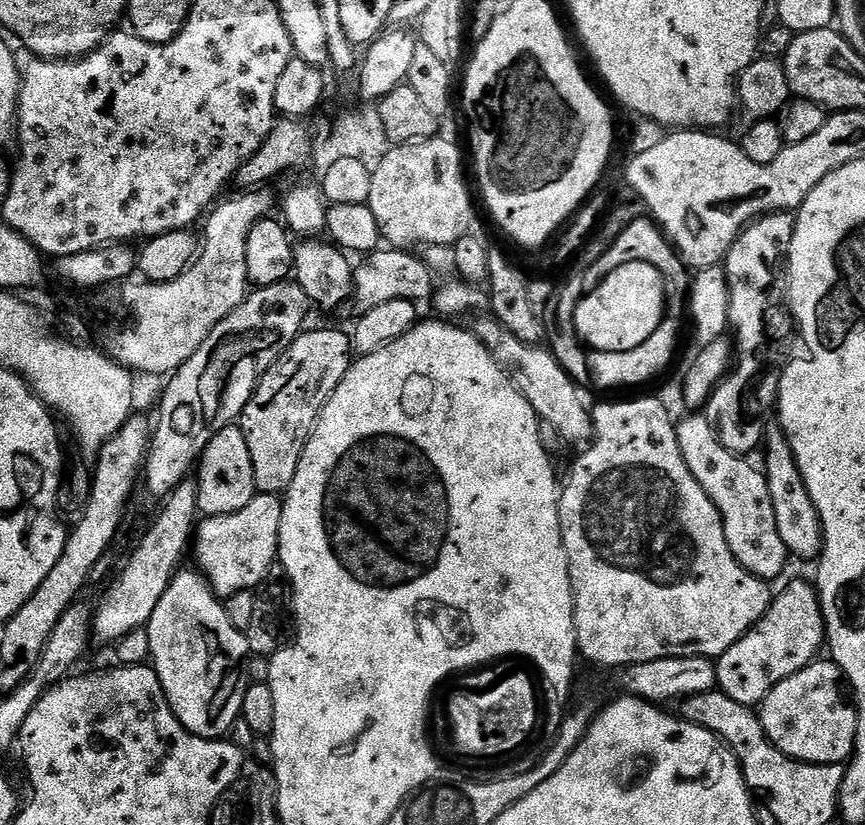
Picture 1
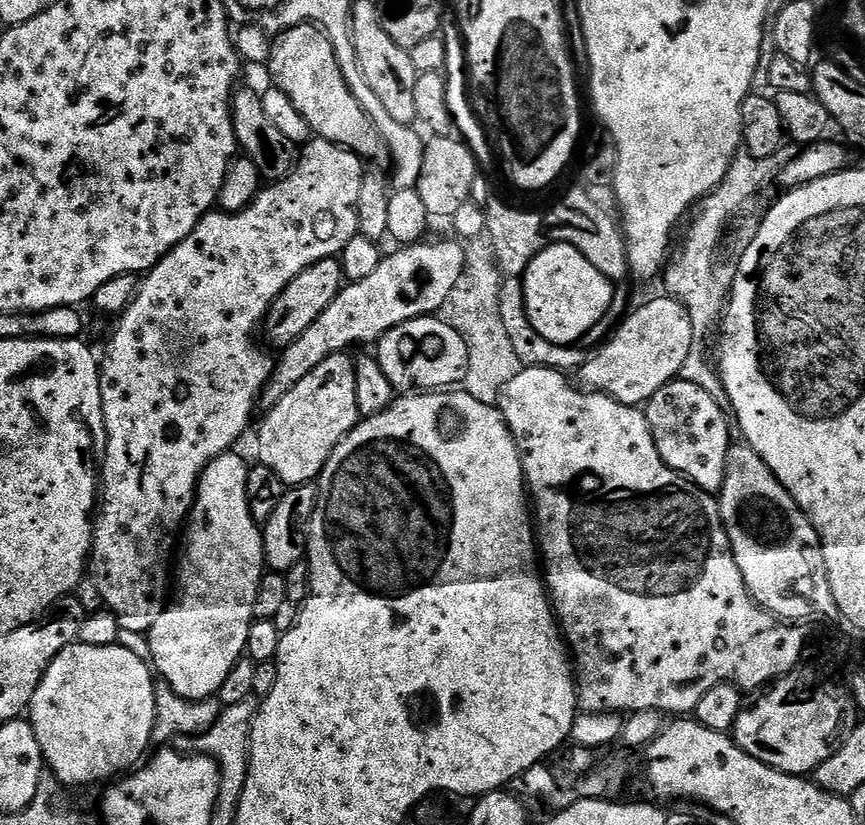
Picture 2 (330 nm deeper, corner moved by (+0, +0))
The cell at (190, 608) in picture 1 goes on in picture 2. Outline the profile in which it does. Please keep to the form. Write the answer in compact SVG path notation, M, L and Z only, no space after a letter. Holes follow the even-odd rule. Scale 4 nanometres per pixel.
M236 450L223 452L201 474L200 483L196 486L196 503L186 521L182 551L174 572L174 599L165 607L158 622L154 622L152 629L146 633L148 648L152 651L150 660L159 679L166 681L178 696L187 700L215 697L222 682L226 682L230 670L234 670L234 666L245 655L250 626L256 619L258 586L266 571L264 534L261 525L250 514L250 502L246 498L250 464L238 453Z

